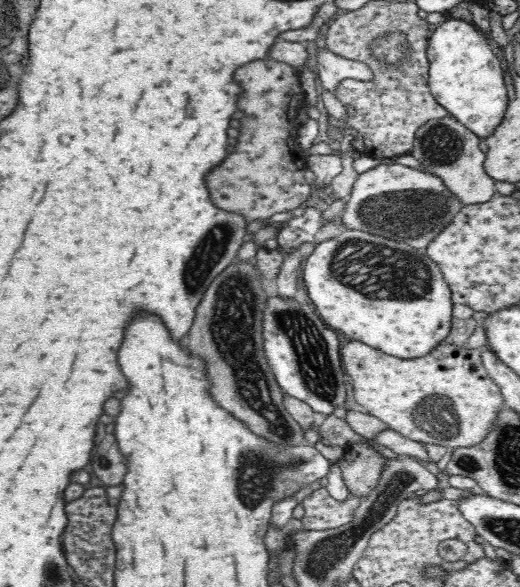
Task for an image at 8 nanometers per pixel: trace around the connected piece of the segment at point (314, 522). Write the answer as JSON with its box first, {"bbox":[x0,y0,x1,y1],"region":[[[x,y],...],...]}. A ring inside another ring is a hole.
{"bbox":[301,487,363,530],"region":[[[326,487],[310,493],[301,503],[305,515],[301,518],[305,530],[328,530],[352,522],[354,512],[363,498],[348,496],[338,501],[329,494]]]}

